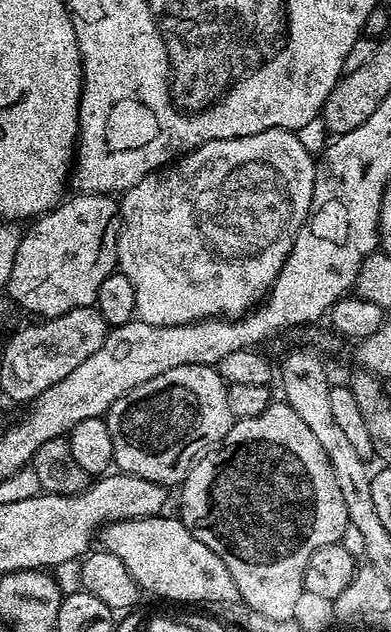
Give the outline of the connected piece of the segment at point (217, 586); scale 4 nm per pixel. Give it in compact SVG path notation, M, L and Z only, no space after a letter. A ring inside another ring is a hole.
M161 514L152 518L131 518L128 521L109 522L100 532L103 549L123 561L131 572L141 591L146 591L166 600L174 602L222 602L221 604L237 603L238 589L232 580L224 562L206 544L201 544L192 536L187 526L177 517L166 518Z

